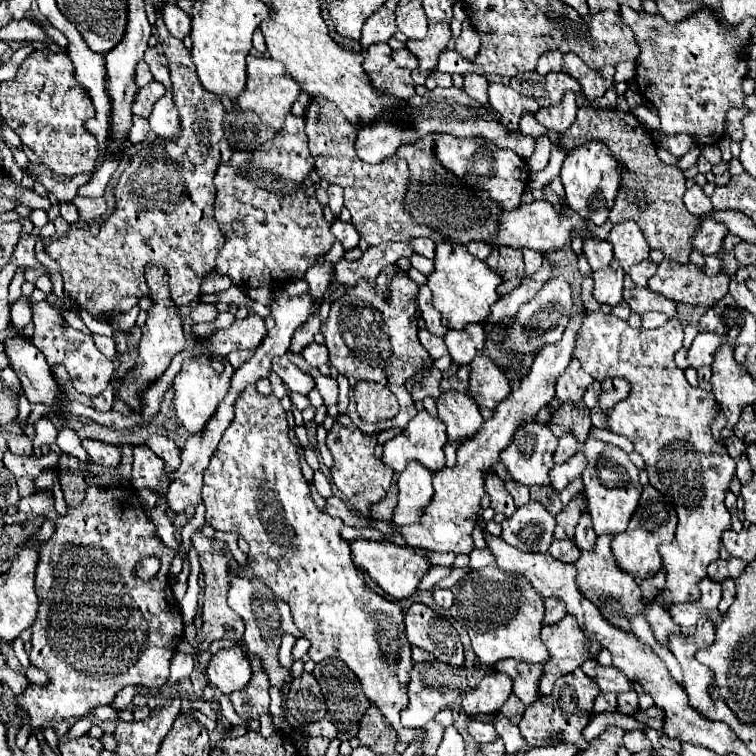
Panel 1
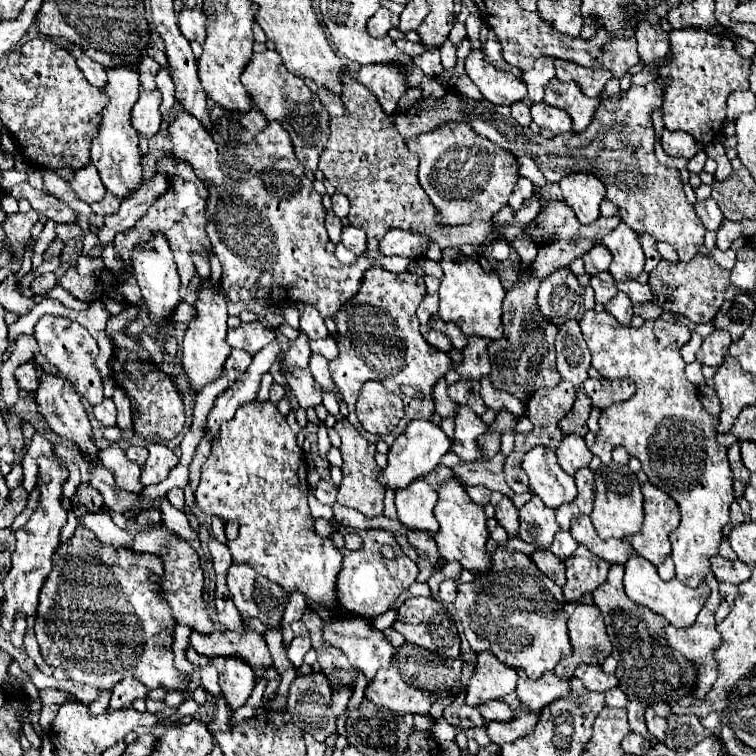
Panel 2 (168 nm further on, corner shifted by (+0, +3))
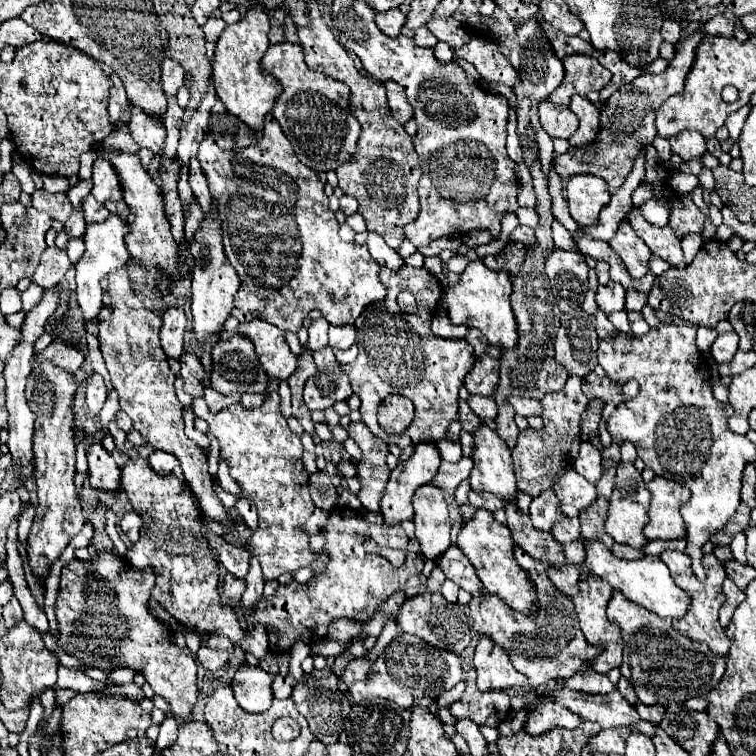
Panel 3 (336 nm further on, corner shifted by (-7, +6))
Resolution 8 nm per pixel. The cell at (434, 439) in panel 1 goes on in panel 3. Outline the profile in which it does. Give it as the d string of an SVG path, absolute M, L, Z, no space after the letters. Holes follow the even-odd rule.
M419 443L415 453L405 461L405 463L399 463L391 475L389 475L389 481L387 481L387 489L385 489L385 495L381 497L381 515L385 519L387 525L397 525L397 523L403 523L407 519L413 517L413 505L411 505L411 499L415 495L415 491L421 487L421 485L427 485L431 483L431 479L435 477L437 469L439 469L439 463L441 463L441 457L439 457L439 451L433 443Z

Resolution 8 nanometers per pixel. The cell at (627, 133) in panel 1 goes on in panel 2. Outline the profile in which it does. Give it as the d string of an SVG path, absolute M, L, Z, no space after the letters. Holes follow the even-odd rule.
M660 80L648 84L648 88L630 86L626 94L614 94L602 102L592 124L584 132L566 132L554 138L544 138L534 134L528 126L518 126L512 120L510 106L494 106L488 100L470 100L454 90L448 90L442 98L422 96L414 106L396 110L392 116L396 130L406 142L444 124L466 122L476 134L486 136L490 142L512 152L516 158L530 156L548 182L558 182L574 172L590 172L604 180L608 190L606 200L618 206L622 222L640 234L668 242L678 252L680 260L688 262L702 248L706 228L682 192L680 170L662 166L654 156L654 128L650 114L656 106L662 106Z

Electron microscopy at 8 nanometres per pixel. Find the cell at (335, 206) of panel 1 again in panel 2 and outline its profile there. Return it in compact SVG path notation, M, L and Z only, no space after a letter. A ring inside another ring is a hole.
M336 192L336 194L332 196L332 212L334 212L338 218L344 218L344 216L348 214L348 206L350 206L348 198L342 196L340 192Z

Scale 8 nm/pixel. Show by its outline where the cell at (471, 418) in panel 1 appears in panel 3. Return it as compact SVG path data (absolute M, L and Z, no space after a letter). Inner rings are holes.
M481 425L477 433L473 433L475 449L473 449L473 471L471 471L471 489L475 493L489 491L503 501L515 501L517 485L513 475L511 451L497 437L495 431Z

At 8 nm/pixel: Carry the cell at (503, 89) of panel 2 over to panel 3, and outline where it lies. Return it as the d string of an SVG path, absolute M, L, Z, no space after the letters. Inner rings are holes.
M473 37L469 43L463 47L455 49L457 59L465 59L471 63L479 75L487 81L493 83L505 83L509 87L519 83L517 71L511 67L511 63L499 53L499 47L495 41L485 39L485 37Z

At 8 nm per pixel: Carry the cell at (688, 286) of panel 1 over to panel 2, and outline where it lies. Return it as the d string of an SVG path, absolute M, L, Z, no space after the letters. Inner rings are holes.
M696 256L688 264L660 260L660 264L650 272L648 286L652 288L654 302L658 306L662 306L664 310L678 312L696 324L710 322L716 316L722 302L736 296L736 288L730 286L728 272L718 268L710 256Z

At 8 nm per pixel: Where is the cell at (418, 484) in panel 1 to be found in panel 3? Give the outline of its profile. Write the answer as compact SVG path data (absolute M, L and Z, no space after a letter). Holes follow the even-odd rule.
M423 485L417 489L413 497L415 507L415 537L421 545L423 559L437 561L447 547L451 545L451 519L447 511L447 503L441 491L433 485Z

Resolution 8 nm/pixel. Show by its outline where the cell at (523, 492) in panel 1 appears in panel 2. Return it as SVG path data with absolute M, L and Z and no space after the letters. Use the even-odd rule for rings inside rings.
M496 454L492 460L484 462L484 460L476 460L472 464L468 462L460 462L452 468L452 474L458 476L464 484L468 486L476 486L482 484L490 490L498 490L502 494L506 494L508 498L514 498L516 494L508 488L506 480L504 480L504 454Z

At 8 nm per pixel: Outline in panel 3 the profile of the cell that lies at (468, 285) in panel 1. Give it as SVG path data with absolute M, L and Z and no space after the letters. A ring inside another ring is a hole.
M471 261L467 269L461 273L457 285L447 287L445 303L449 319L457 325L467 325L469 329L479 329L489 345L499 349L513 349L519 341L517 335L517 321L509 303L511 297L511 277L507 271L491 271L483 265L483 261Z

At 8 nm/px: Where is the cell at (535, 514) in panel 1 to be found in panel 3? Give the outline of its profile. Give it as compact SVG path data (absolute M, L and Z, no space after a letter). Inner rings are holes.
M547 489L539 497L533 499L533 503L531 503L531 521L533 521L535 529L551 531L553 523L557 523L561 517L563 517L563 513L559 509L559 499L555 497L553 489Z

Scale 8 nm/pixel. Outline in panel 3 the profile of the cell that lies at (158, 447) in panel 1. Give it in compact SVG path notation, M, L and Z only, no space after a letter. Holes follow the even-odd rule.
M153 451L147 461L149 461L151 469L159 475L169 475L173 471L173 467L179 465L177 457L173 453L167 453L167 451Z

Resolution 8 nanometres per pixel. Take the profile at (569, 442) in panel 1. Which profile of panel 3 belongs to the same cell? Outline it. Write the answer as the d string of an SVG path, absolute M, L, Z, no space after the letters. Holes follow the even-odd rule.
M581 443L581 449L573 463L573 469L579 475L583 475L589 483L599 481L599 477L603 475L603 457L601 457L599 449L589 443Z

